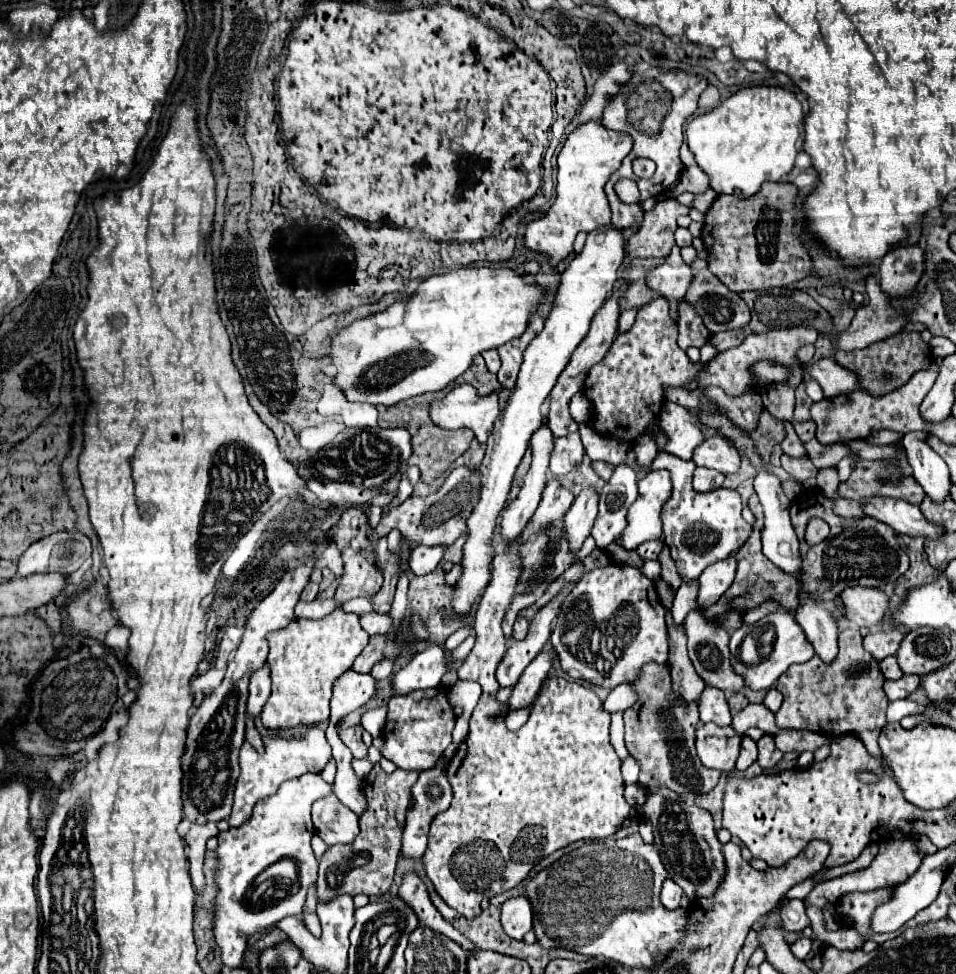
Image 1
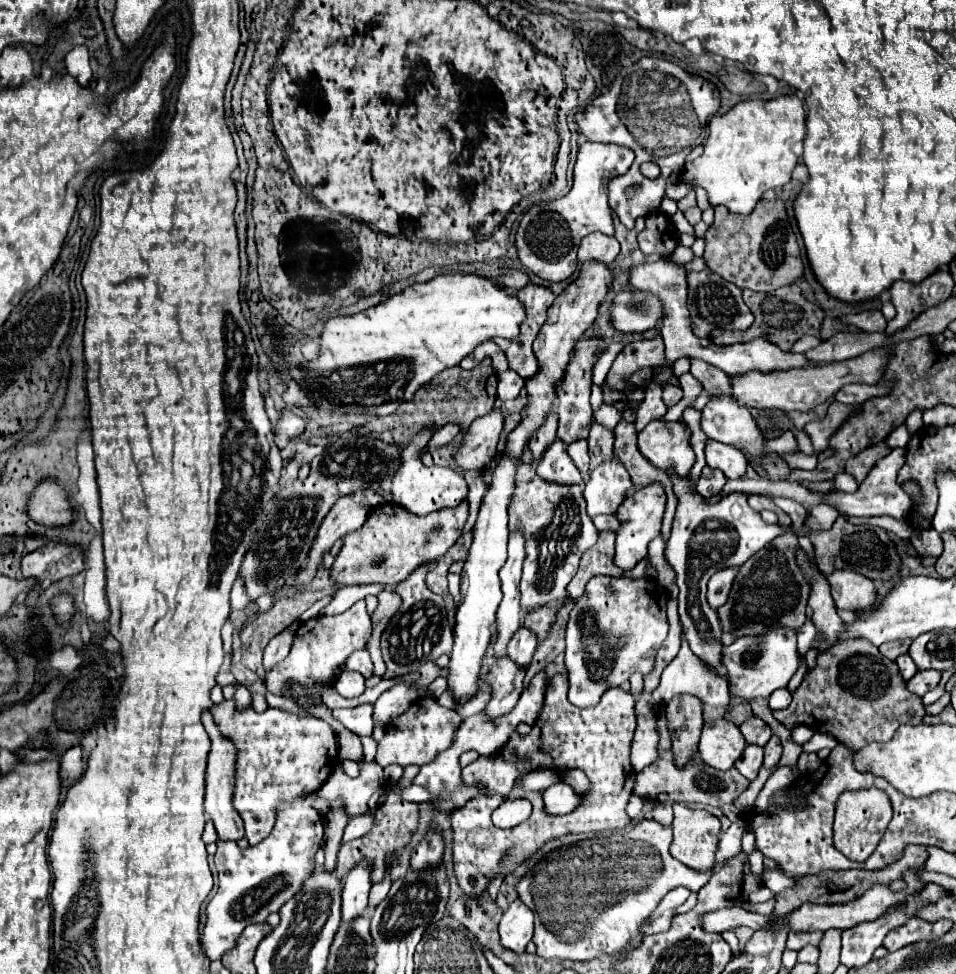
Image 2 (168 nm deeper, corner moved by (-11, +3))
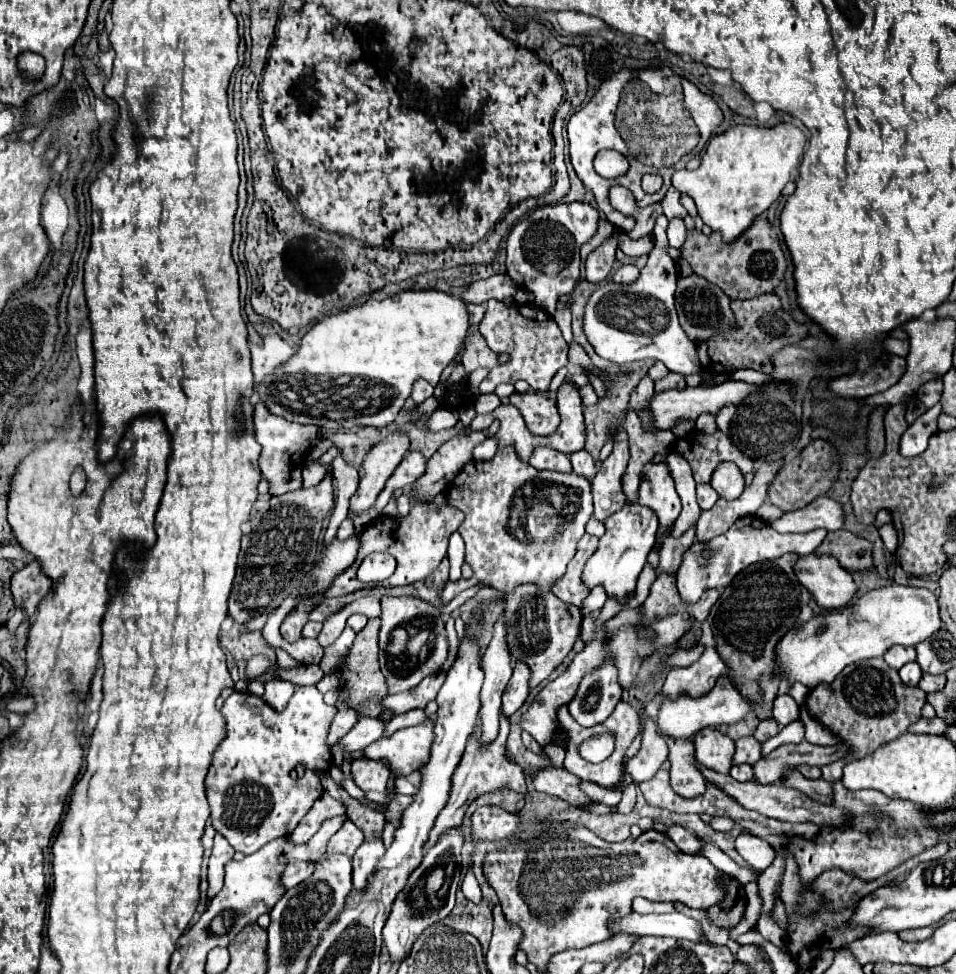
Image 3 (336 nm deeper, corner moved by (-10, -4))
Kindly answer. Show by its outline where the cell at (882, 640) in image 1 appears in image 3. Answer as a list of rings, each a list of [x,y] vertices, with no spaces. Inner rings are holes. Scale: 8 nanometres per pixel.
[[[894,645],[894,647],[890,647],[890,649],[886,651],[884,659],[886,659],[886,663],[888,663],[890,667],[900,669],[900,667],[904,667],[906,663],[916,661],[916,649],[914,649],[914,647],[902,647],[902,645]]]

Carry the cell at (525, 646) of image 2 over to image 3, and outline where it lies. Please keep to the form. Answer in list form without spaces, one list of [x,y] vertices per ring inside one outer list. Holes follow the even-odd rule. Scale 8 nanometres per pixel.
[[[516,663],[512,679],[508,681],[504,695],[502,695],[502,713],[510,717],[516,713],[528,699],[528,679],[530,679],[530,669],[526,663]]]

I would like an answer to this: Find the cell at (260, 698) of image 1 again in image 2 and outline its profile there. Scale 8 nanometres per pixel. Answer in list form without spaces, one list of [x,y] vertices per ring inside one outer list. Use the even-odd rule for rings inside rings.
[[[293,624],[291,628],[283,630],[281,634],[277,634],[265,648],[263,652],[263,666],[265,666],[265,672],[271,672],[273,666],[277,666],[287,654],[289,654],[289,648],[291,648],[291,642],[293,642],[293,634],[297,630],[297,624]]]

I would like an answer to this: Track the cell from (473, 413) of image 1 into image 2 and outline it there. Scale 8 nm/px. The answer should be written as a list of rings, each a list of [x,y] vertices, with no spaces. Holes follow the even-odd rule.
[[[497,408],[491,410],[487,416],[479,416],[473,420],[469,432],[463,436],[463,446],[455,454],[455,460],[463,472],[473,468],[485,468],[497,456],[503,422],[505,418]]]

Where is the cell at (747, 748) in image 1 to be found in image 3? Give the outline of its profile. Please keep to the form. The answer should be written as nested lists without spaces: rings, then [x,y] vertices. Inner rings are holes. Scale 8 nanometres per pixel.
[[[734,765],[730,769],[730,775],[736,781],[752,781],[752,767],[750,765]]]

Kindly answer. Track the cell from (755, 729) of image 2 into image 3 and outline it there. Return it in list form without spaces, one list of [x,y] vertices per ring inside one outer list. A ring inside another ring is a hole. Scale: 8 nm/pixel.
[[[742,737],[736,741],[736,753],[734,753],[734,765],[754,765],[756,761],[760,761],[760,743],[754,737]]]

